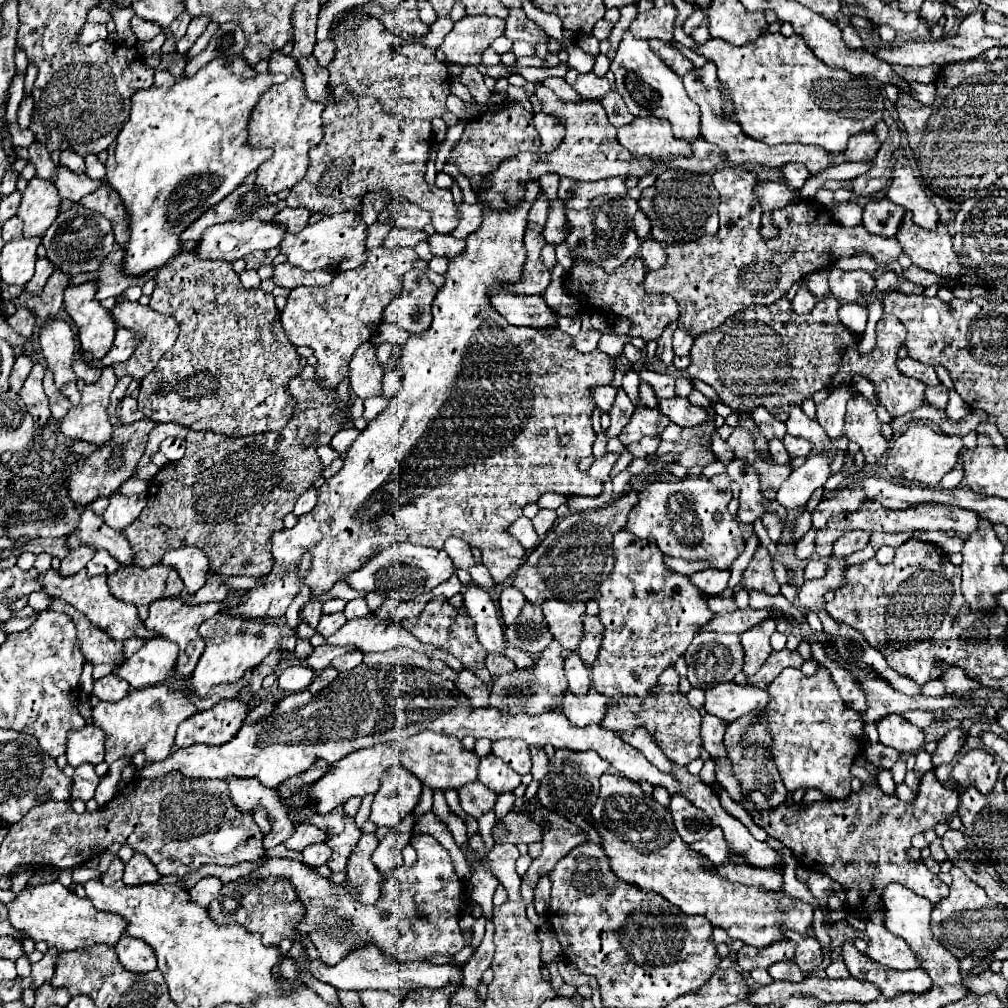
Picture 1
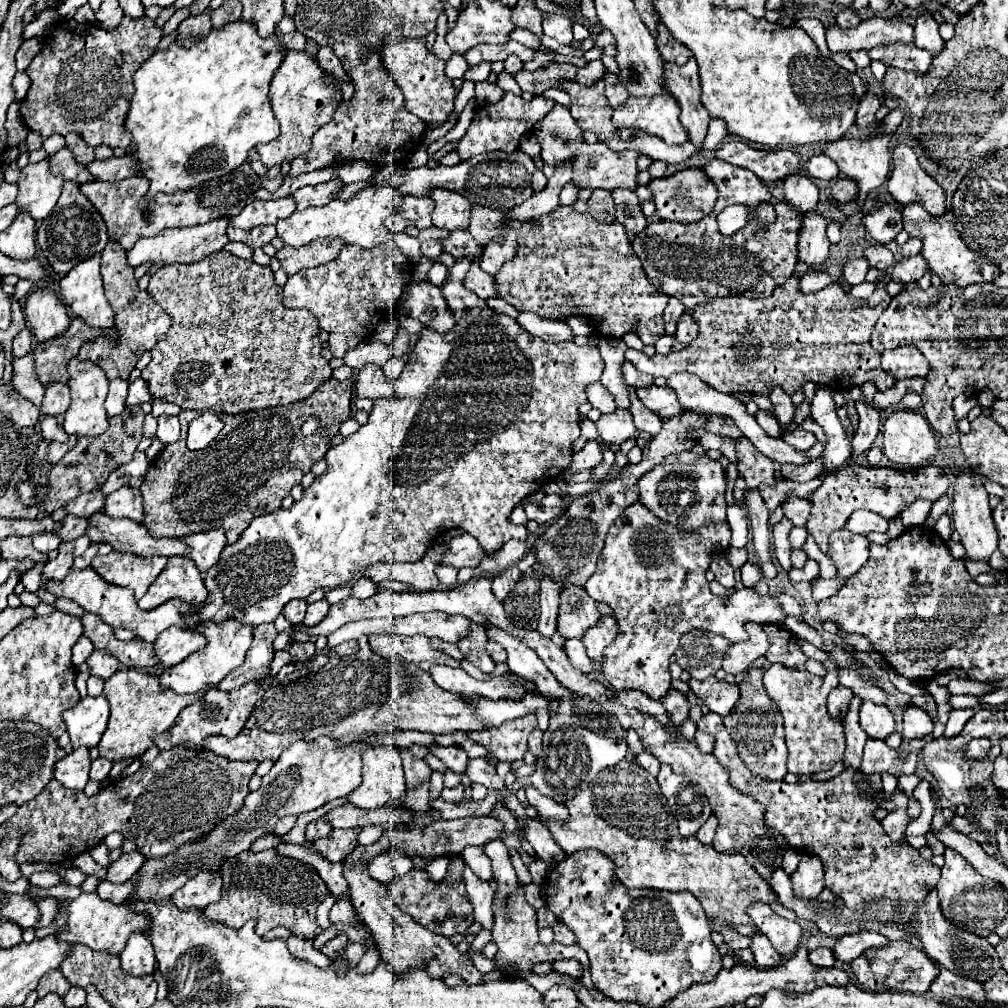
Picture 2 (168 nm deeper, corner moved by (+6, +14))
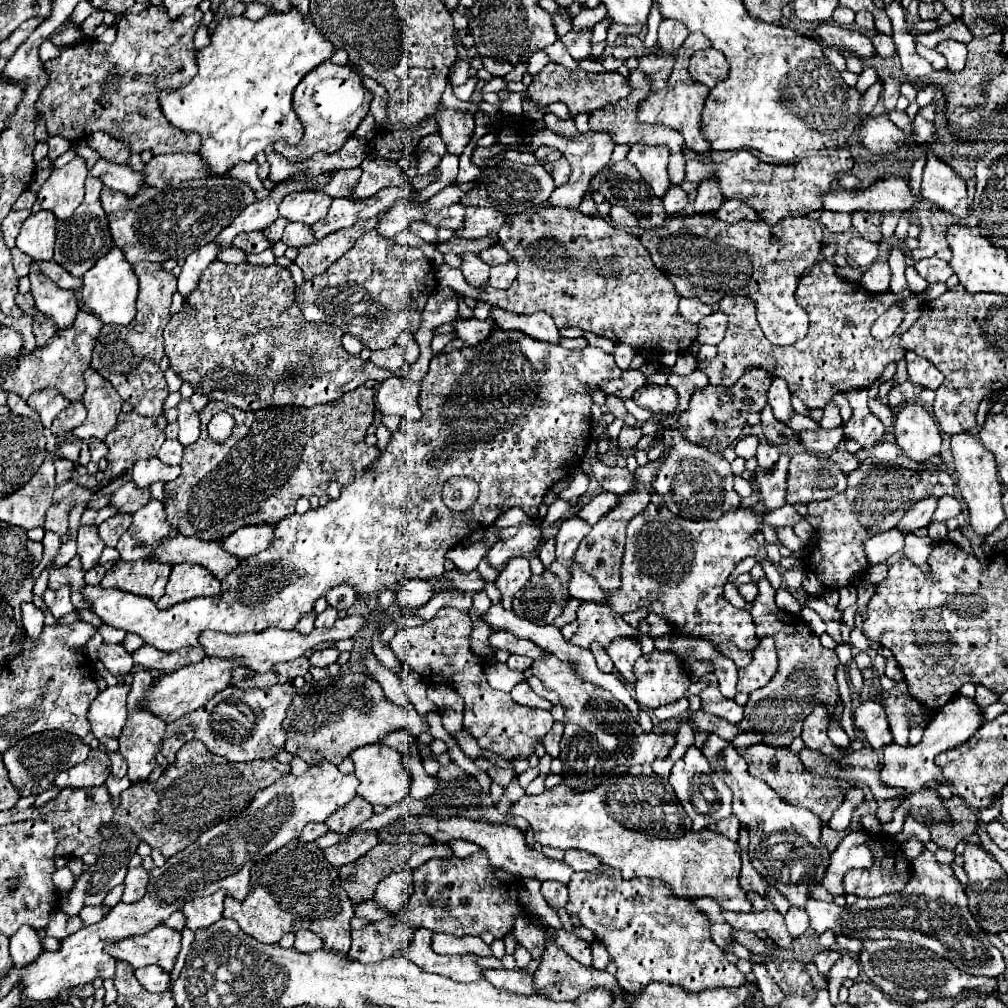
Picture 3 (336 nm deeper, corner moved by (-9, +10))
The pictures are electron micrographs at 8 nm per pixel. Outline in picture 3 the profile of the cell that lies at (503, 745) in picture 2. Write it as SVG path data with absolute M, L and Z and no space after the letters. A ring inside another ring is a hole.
M442 608L434 620L418 628L398 630L390 640L390 648L396 652L400 664L408 664L410 670L418 672L424 680L436 676L438 682L450 684L464 698L464 728L472 732L478 744L486 750L502 754L512 760L516 756L528 758L534 752L534 746L550 732L554 718L548 710L532 710L516 704L510 694L496 692L486 682L486 660L476 656L470 648L470 632L474 622L466 614L450 614L458 610Z

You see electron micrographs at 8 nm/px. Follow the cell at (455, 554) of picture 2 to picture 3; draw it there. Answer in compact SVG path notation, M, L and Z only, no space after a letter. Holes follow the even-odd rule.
M518 524L506 528L488 552L488 562L494 568L502 568L508 560L516 556L530 556L542 542L542 532L538 526Z

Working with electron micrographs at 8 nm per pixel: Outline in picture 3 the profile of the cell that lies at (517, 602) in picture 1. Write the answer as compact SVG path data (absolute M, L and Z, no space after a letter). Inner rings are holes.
M528 558L510 560L502 568L500 578L496 580L496 588L501 592L501 604L505 609L512 609L514 594L528 582L530 576L532 576L532 572L530 572Z

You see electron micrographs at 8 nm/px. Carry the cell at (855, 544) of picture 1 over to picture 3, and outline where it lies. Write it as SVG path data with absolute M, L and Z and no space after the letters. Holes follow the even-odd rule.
M926 496L924 500L916 502L902 518L902 522L898 524L898 528L906 530L906 532L914 532L918 528L926 528L932 522L934 510L938 506L938 498L936 496Z

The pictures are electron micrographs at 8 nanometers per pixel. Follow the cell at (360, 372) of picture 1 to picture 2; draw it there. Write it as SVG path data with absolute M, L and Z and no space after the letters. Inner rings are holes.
M365 364L357 372L357 384L355 384L359 398L391 398L395 394L393 384L385 378L383 368L377 364Z

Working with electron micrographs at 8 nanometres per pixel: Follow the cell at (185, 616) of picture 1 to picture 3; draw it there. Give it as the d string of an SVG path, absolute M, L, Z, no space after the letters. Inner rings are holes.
M176 564L172 566L166 594L156 602L156 606L160 610L166 610L182 600L190 600L196 596L218 596L218 594L220 594L220 580L212 576L212 572L196 564Z

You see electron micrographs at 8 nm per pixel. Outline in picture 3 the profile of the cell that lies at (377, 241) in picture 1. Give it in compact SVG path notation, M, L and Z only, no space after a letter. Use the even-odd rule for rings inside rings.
M425 220L414 221L411 225L411 232L425 242L432 242L437 238L437 228Z

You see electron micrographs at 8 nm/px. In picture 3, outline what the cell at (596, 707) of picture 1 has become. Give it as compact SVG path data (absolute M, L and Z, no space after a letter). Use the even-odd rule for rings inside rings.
M700 710L692 714L690 722L692 722L696 728L700 728L700 730L704 730L704 732L710 732L710 734L716 734L716 736L720 736L722 740L728 740L728 742L730 742L734 736L738 736L738 734L744 732L742 728L730 724L728 720L718 718L718 716L712 716L712 714L706 714L706 712L700 712Z

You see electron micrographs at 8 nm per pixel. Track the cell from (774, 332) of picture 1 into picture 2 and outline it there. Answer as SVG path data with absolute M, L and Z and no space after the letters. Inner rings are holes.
M789 278L783 286L775 288L769 298L749 300L745 296L729 296L697 306L693 310L693 320L699 326L699 334L681 352L671 352L667 356L655 354L647 358L643 352L627 348L625 358L633 362L639 372L651 374L653 378L669 378L677 372L691 372L697 374L705 384L725 394L735 392L735 388L749 388L749 392L769 396L773 386L781 386L787 394L793 394L809 380L833 390L847 390L863 382L873 382L877 384L877 390L885 392L895 384L895 380L881 368L881 354L871 346L871 328L889 302L891 296L885 292L885 284L879 284L869 300L857 300L847 294L839 282L833 282L815 294L801 294L799 280Z

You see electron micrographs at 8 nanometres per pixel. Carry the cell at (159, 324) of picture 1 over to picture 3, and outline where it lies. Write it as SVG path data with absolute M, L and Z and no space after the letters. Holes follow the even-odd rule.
M138 262L132 268L140 280L140 292L136 300L138 314L128 326L102 324L92 350L92 368L104 376L120 394L120 398L130 402L138 414L162 416L164 402L170 394L164 372L160 370L160 360L164 358L162 330L170 320L170 302L176 292L176 276L162 270L162 264L156 262Z

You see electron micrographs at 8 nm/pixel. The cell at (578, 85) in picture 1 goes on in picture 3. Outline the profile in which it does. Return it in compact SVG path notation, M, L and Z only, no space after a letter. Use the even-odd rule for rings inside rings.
M550 62L548 66L544 66L532 80L532 84L528 86L528 96L542 104L542 106L548 106L552 102L564 102L570 110L570 120L564 120L562 124L554 124L550 126L550 130L554 130L556 134L562 134L562 136L576 136L578 130L574 126L574 116L580 114L580 112L586 112L586 114L592 114L594 110L600 110L604 108L606 104L614 104L618 100L622 100L624 96L628 96L632 92L628 80L624 76L620 76L618 72L606 72L606 74L592 74L592 72L586 72L582 68L576 68L576 70L570 70L570 68L564 68L560 64L554 64Z

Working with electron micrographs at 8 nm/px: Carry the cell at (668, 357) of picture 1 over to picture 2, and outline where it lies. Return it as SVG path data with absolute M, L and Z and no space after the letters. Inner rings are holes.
M671 298L665 312L663 312L663 322L665 322L665 334L667 336L675 334L675 324L677 324L677 320L683 312L685 312L685 306L681 306L681 302L677 298Z

